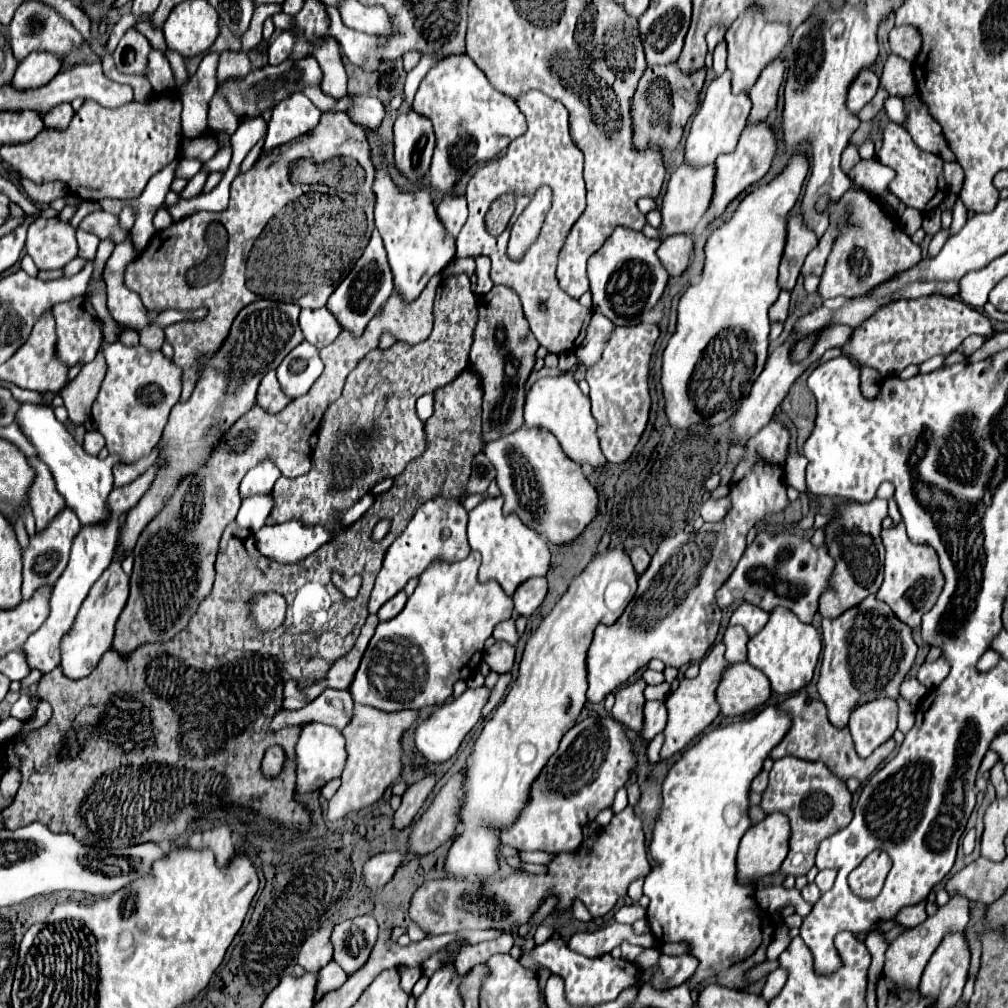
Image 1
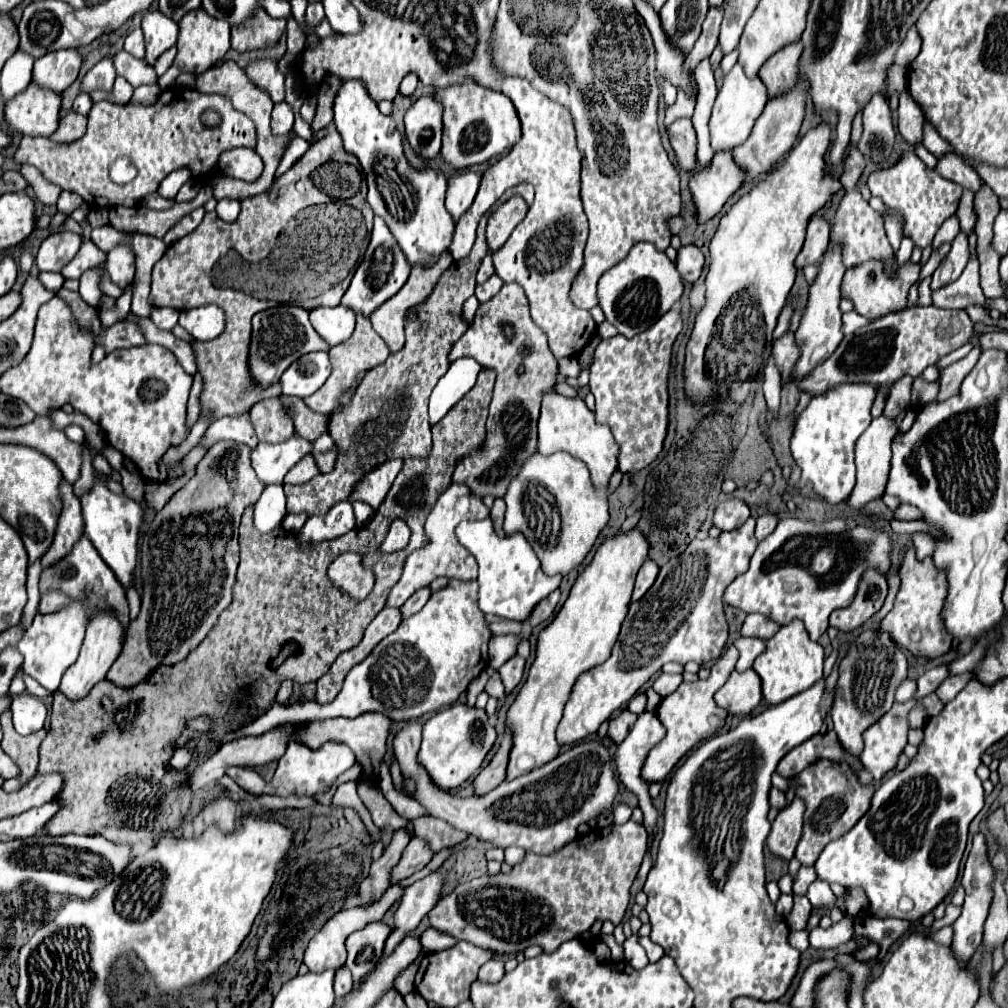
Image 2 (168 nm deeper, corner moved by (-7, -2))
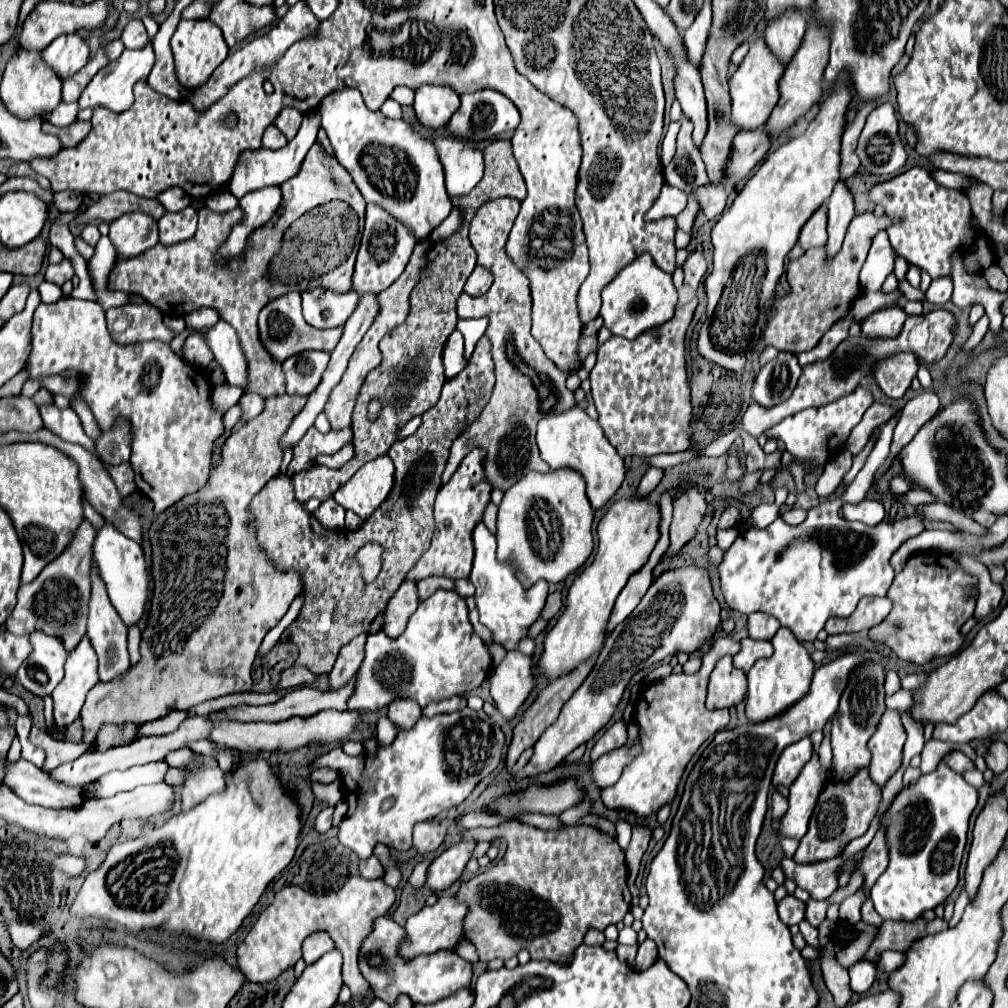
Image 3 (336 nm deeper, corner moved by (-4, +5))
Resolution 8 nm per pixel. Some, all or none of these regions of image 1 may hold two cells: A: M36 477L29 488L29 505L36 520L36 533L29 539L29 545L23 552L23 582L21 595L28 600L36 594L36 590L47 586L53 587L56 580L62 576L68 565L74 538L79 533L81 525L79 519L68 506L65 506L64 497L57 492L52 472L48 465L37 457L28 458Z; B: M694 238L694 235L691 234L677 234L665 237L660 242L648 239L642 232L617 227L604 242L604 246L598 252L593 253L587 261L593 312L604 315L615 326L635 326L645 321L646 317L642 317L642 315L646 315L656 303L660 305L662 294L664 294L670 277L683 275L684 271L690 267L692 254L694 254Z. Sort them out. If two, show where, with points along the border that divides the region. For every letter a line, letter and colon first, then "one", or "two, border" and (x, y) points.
A: two, border (65, 506), (44, 530), (36, 532)
B: two, border (661, 242), (656, 249), (656, 255), (662, 267), (671, 276)

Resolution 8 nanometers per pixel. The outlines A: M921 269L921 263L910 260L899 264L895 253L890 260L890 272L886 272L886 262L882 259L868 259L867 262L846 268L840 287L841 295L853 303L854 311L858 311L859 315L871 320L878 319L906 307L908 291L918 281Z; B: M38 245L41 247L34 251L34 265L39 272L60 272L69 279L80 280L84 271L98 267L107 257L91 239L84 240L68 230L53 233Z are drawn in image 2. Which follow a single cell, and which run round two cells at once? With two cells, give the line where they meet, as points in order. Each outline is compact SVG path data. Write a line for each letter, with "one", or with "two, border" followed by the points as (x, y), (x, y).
A: one
B: two, border (83, 239), (74, 257), (60, 272)

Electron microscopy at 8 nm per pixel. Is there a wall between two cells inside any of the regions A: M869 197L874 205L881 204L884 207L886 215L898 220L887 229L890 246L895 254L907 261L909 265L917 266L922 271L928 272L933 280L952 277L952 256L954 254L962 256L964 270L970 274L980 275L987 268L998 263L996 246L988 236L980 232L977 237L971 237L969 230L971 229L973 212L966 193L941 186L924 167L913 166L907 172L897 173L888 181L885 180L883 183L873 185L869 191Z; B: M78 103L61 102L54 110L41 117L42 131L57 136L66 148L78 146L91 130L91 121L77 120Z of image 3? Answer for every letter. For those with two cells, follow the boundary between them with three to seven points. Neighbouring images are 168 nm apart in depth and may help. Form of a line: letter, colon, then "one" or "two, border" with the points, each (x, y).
A: one
B: two, border (76, 119), (64, 126), (43, 121)

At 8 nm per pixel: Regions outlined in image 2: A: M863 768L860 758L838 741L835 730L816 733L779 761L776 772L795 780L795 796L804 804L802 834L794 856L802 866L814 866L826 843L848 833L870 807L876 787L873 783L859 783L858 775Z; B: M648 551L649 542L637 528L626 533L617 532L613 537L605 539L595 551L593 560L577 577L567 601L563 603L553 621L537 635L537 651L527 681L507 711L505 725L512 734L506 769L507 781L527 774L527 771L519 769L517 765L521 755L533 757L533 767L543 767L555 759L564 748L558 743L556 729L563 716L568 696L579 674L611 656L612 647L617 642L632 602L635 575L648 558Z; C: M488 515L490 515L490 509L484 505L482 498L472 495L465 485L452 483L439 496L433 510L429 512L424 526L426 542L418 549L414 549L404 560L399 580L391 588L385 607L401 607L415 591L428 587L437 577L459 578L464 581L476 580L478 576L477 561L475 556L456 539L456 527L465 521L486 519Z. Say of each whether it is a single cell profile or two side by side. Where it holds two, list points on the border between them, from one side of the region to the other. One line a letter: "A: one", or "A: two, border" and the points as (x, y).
A: two, border (857, 776), (844, 761), (823, 757), (803, 767), (793, 778)
B: one
C: one

